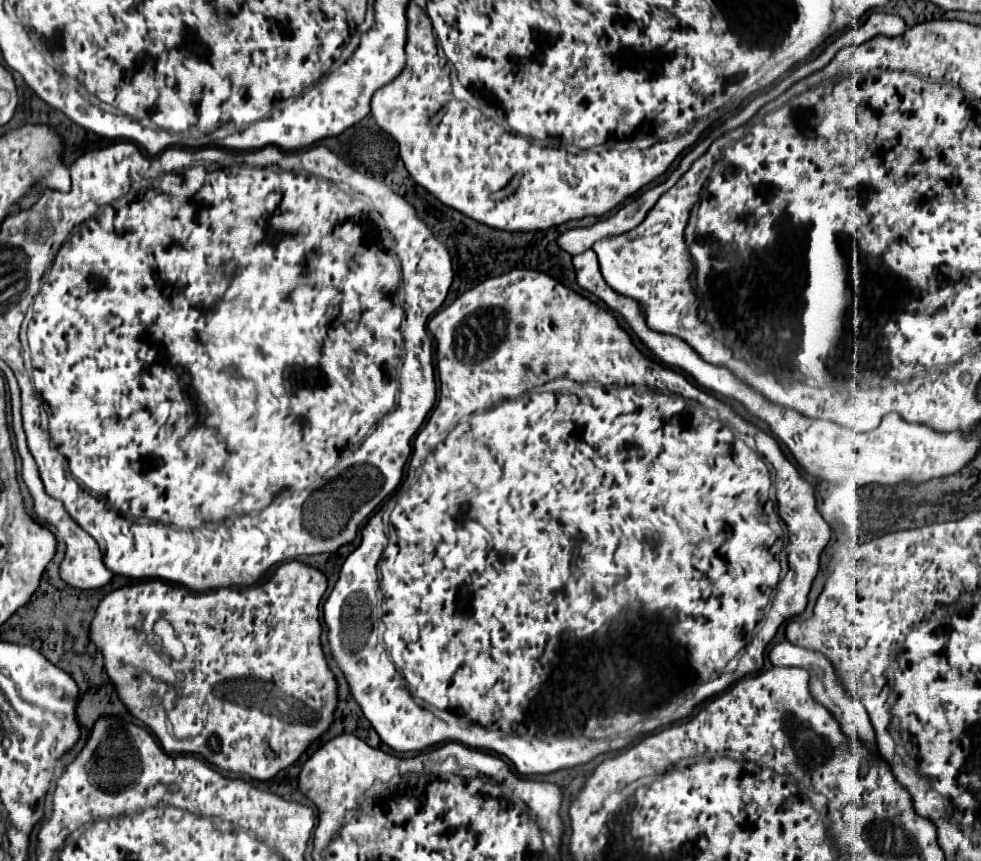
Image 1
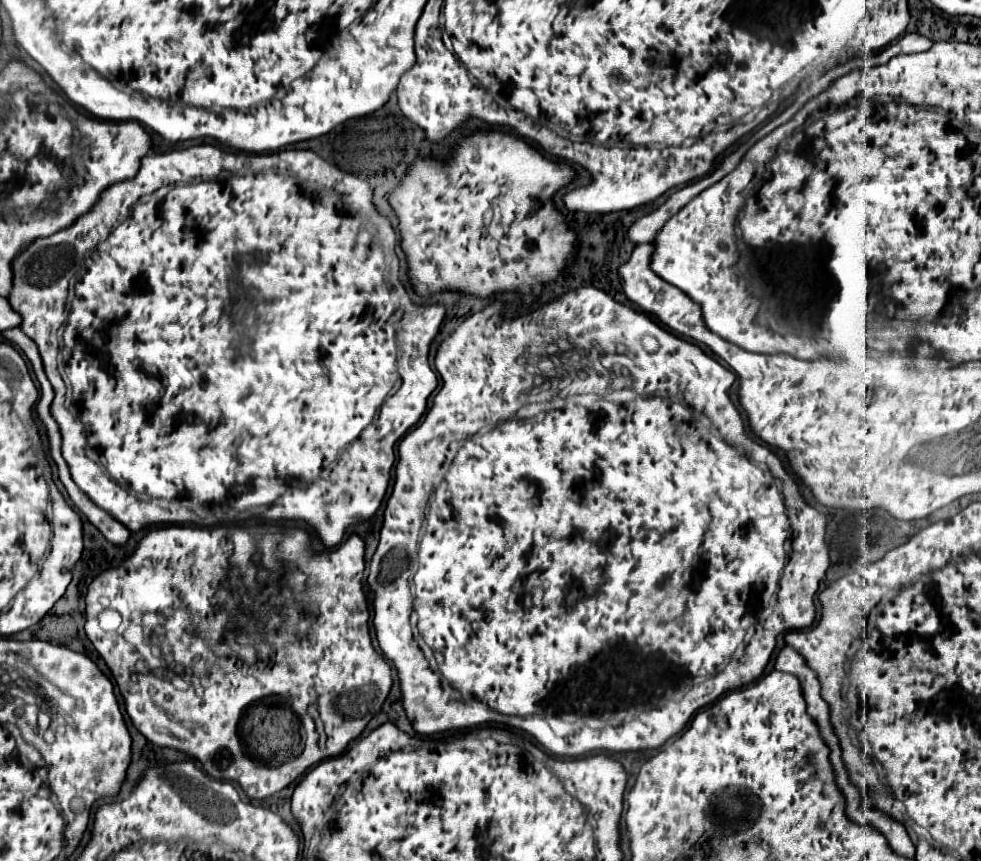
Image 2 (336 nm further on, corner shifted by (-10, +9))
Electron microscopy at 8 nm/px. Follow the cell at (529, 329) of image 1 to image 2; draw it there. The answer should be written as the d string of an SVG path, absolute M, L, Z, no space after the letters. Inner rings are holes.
M581 286L581 288L577 288L577 290L569 290L569 292L565 292L565 294L561 294L561 296L555 296L555 298L549 298L549 300L547 300L547 302L543 302L543 304L537 304L537 306L535 306L535 308L531 308L531 310L527 310L527 312L523 312L523 314L519 314L519 316L517 316L517 318L511 318L511 320L507 320L507 318L503 318L503 306L505 306L505 304L503 304L503 302L499 302L499 300L495 300L495 302L491 302L491 304L489 304L489 306L485 306L485 308L483 308L483 310L479 310L479 312L473 312L473 314L471 314L471 316L467 316L467 318L465 318L465 320L463 320L463 322L461 322L461 324L459 324L459 326L457 326L457 328L455 328L455 330L453 330L453 332L451 332L451 334L449 334L449 336L447 336L447 338L445 338L445 340L443 340L443 342L441 342L441 344L439 344L439 348L437 348L437 372L439 372L439 376L441 376L441 380L443 380L443 386L441 386L441 390L439 390L439 392L437 392L437 394L435 394L435 398L433 398L433 406L431 406L431 410L429 410L429 412L427 412L427 414L425 414L425 418L423 418L423 422L419 422L419 424L417 424L417 426L415 426L415 428L413 428L413 430L409 430L409 432L407 432L407 434L405 434L405 436L403 436L403 440L401 440L401 442L399 442L399 462L398 462L398 464L397 464L397 466L396 466L396 470L395 470L395 486L393 486L393 492L391 492L391 496L389 496L389 500L387 500L387 506L385 506L385 518L383 518L383 528L381 528L381 540L379 540L379 546L377 546L377 550L375 550L375 554L373 554L373 558L371 558L371 562L369 562L369 578L367 578L367 586L369 586L369 590L371 590L371 594L373 594L373 612L375 612L375 614L373 614L373 628L375 628L375 636L377 636L377 642L379 642L379 648L381 648L381 652L383 652L383 654L385 654L385 656L387 656L387 658L389 658L389 660L391 660L391 662L393 662L393 664L395 664L395 668L397 668L397 676L399 676L399 686L401 686L401 706L403 706L403 710L405 710L405 716L407 716L407 718L409 718L409 722L411 722L411 726L413 726L413 730L415 730L415 732L419 732L419 734L427 734L427 736L429 736L429 734L437 734L437 732L445 732L445 730L455 730L455 728L471 728L471 726L475 726L475 724L485 724L485 722L503 722L503 724L507 724L507 726L513 726L513 728L519 728L519 730L521 730L521 728L523 728L523 722L529 722L529 720L531 720L531 718L541 718L541 716L545 716L545 718L547 718L547 708L551 708L551 714L553 714L553 712L557 712L557 716L563 716L563 714L567 714L567 712L571 712L571 710L575 710L575 708L593 708L593 710L591 710L591 714L595 714L595 716L597 716L597 714L599 714L599 716L601 716L601 714L607 714L607 716L609 716L609 714L613 714L613 712L619 712L619 710L627 710L627 708L641 708L641 706L649 706L649 708L651 708L651 706L653 706L653 708L655 708L655 706L657 706L657 704L659 704L659 700L661 700L661 698L665 698L665 696L667 696L667 698L669 698L669 694L671 694L671 692L669 692L669 690L673 690L673 688L671 688L671 686L687 686L687 688L691 688L691 686L695 686L695 684L697 684L697 682L699 682L699 680L695 680L695 676L707 676L707 678L705 678L705 680L703 680L703 682L701 682L701 684L697 684L697 686L695 686L695 688L691 688L691 690L689 690L689 692L687 692L687 694L685 694L685 696L683 696L683 698L681 698L681 700L671 700L671 702L667 702L667 704L665 704L665 706L663 706L663 708L659 708L659 710L651 710L651 712L643 712L643 714L639 714L639 716L637 716L637 718L633 718L633 720L631 720L631 722L625 722L625 724L619 724L619 726L615 726L615 728L613 728L613 726L605 726L605 728L603 728L603 730L591 730L591 728L587 728L587 726L583 726L583 728L581 728L581 730L579 730L579 732L577 732L577 734L575 734L575 736L565 736L565 738L559 738L559 736L555 736L555 734L553 734L553 732L551 732L551 736L545 736L545 734L543 734L543 732L541 732L541 730L533 730L533 732L531 732L531 730L527 730L527 732L529 732L529 734L531 734L531 736L535 736L535 738L537 738L537 740L539 740L539 742L543 742L543 744L545 744L545 746L549 746L549 748L547 748L547 750L549 750L549 752L551 752L551 754L555 754L555 756L583 756L583 754L589 754L589 752L595 752L595 750L607 750L607 752L625 752L625 750L647 750L647 748L659 748L659 746L661 746L661 744L665 744L665 742L667 742L667 740L669 740L669 738L671 738L671 736L673 736L673 734L677 734L677 732L681 732L681 730L683 730L683 728L685 728L685 724L687 724L687 722L689 722L689 718L691 718L691 716L693 716L693 712L698 712L698 711L699 711L699 710L701 710L701 709L702 709L702 708L703 708L703 707L705 707L705 706L708 706L708 705L709 705L709 704L710 704L710 705L711 705L711 702L715 702L715 700L717 700L717 698L719 698L719 696L721 696L721 694L723 694L723 692L727 692L727 690L733 690L733 688L739 688L739 686L743 686L743 684L749 684L749 682L751 682L751 680L755 680L755 678L759 678L759 676L761 676L761 672L763 672L763 668L765 668L765 666L767 666L767 662L769 662L769 658L771 658L771 652L773 652L773 650L775 650L775 644L777 644L777 636L779 636L779 634L783 634L783 632L787 632L787 630L799 630L799 628L809 628L809 626L811 626L811 624L813 624L813 620L815 620L815 614L817 614L817 612L815 612L815 602L813 602L813 596L815 596L815 592L817 592L817 588L819 588L819 582L821 582L821 578L823 578L823 576L825 576L825 570L827 570L827 568L829 568L829 550L827 550L827 544L825 544L825 528L827 528L827 516L825 516L825 512L821 512L821 510L819 510L819 508L817 508L817 506L811 506L811 504L809 504L809 502L807 502L807 500L805 500L805 498L803 498L803 494L801 494L801 490L799 490L799 486L797 486L797 482L795 482L795 480L793 480L793 478L791 478L791 474L789 474L789 472L787 472L787 470L785 470L785 466L783 466L783 462L781 462L781 458L779 458L779 455L778 455L778 454L777 454L777 453L776 453L776 452L774 452L774 451L772 451L772 450L771 450L771 449L770 449L770 448L769 448L769 447L768 447L768 446L766 446L766 445L765 445L765 444L761 444L761 443L759 443L759 442L758 442L758 441L757 441L757 440L755 440L755 439L754 439L754 438L753 438L753 437L752 437L752 436L750 436L750 435L749 435L749 434L748 434L748 433L747 433L747 431L746 431L746 430L745 430L745 426L744 426L744 430L743 430L743 426L741 426L741 420L742 420L742 419L741 419L741 418L739 418L739 414L737 414L737 408L735 408L735 406L733 406L733 402L731 402L731 400L729 400L729 394L727 394L727 392L729 392L729 386L731 386L731 384L733 384L733 380L735 380L735 374L733 374L733 372L731 372L731 370L727 370L727 368L725 368L725 366L721 366L721 364L719 364L719 362L715 362L715 360L713 360L713 358L711 358L711 356L707 356L707 354L705 354L705 352L703 352L703 350L701 350L701 348L699 348L699 346L695 346L695 344L691 344L691 342L687 342L687 340L683 340L683 338L677 338L677 336L673 336L673 334L671 334L671 332L667 332L667 330L665 330L665 328L661 328L661 326L659 326L659 324L657 324L657 322L653 322L653 320L651 320L651 318L649 318L649 316L645 316L645 314L641 314L641 312L635 312L635 310L633 310L633 308L629 308L629 306L623 306L623 304L619 304L619 302L615 302L615 300L613 300L613 298L611 298L611 296L607 296L607 294L605 294L605 292L601 292L601 290L597 290L597 288L593 288L593 286ZM499 318L501 318L501 326L499 326ZM589 332L597 332L597 342L595 342L595 340L593 340L593 336L589 336ZM579 340L591 340L591 344L601 344L601 346L605 346L605 348L607 348L607 346L613 346L613 344L625 344L625 346L627 346L627 356L629 356L629 358L631 358L631 360L633 360L633 364L631 364L631 368L629 368L629 374L631 374L631 389L629 389L629 388L627 388L627 389L623 389L623 390L619 390L619 391L613 391L613 392L611 392L611 393L606 393L606 394L604 394L604 396L603 396L603 395L602 395L602 396L600 396L600 397L599 397L599 396L598 396L598 398L595 398L595 397L596 397L596 396L591 396L591 395L590 395L590 394L589 394L589 393L588 393L588 394L580 394L580 395L573 395L573 396L569 396L569 394L573 394L573 392L575 392L575 388L577 388L577 392L579 392L579 390L581 390L581 388L579 388L579 386L581 386L581 382L579 382L579 380L583 380L583 378L585 378L585 376L587 376L587 374L589 374L589 376L591 376L591 366L597 366L597 362L599 362L599 360L597 360L597 358L599 358L599 356L597 356L597 352L585 352L585 358L583 358L583 352L581 352L581 356L579 356L579 354L577 354L577 356L575 356L575 354L571 354L571 356L555 356L555 352L563 352L563 350L567 350L567 348L573 348L573 346L575 346L575 344L579 344ZM581 358L583 358L583 360L585 360L585 362L579 362L579 360L581 360ZM589 362L591 362L591 364L589 364ZM575 384L577 384L577 386L575 386ZM681 394L683 394L683 396L681 396ZM555 396L557 396L557 397L555 397ZM559 396L563 396L563 398L560 398L560 397L559 397ZM565 396L568 396L568 397L566 397L566 398L565 398ZM551 398L554 398L554 399L552 399L552 400L551 400ZM683 398L685 398L685 400L687 400L687 402L685 402L685 400L683 400ZM547 400L551 400L551 401L549 401L549 402L547 402ZM531 402L546 402L546 403L540 403L540 404L535 404L535 405L534 405L534 406L533 406L533 407L532 407L532 408L531 408L531 410L527 410L527 405L526 405L526 406L523 406L523 404L531 404ZM689 404L691 404L691 406L689 406ZM521 406L523 406L523 407L522 407L522 408L521 408ZM519 408L521 408L521 409L519 409ZM693 408L695 408L695 410L693 410ZM517 410L518 410L518 411L517 411ZM515 412L516 412L516 414L515 414ZM513 414L515 414L515 415L514 415L514 416L513 416ZM485 426L487 426L487 428L485 428ZM479 428L481 428L481 430L479 430ZM717 428L719 428L719 430L717 430ZM727 430L739 430L739 444L735 444L735 446L741 446L741 448L743 448L743 450L741 450L741 448L735 448L735 446L733 446L733 444L731 444L731 442L729 442L729 440L731 440L731 436L725 436L725 432L727 432ZM471 432L475 432L475 434L471 434ZM745 433L746 433L746 434L745 434ZM463 438L467 438L467 440L463 440ZM723 438L725 438L725 440L723 440ZM727 442L729 442L729 444L727 444ZM447 448L449 448L449 450L447 450ZM651 448L653 448L653 450L651 450ZM439 464L441 464L441 468L439 468ZM421 468L423 468L423 472L421 472ZM439 472L441 472L441 474L439 474ZM771 474L772 474L772 476L771 476ZM775 479L776 479L776 480L777 480L777 484L775 484ZM487 492L491 492L491 496L487 496ZM493 498L495 498L495 500L493 500ZM427 500L429 500L429 502L427 502ZM783 500L787 500L787 508L791 508L791 512L795 512L795 520L791 520L791 524L789 524L789 518L787 518L787 508L785 508L785 502L783 502ZM423 508L425 508L425 530L423 530L423 532L425 532L425 534L423 534L423 538L421 538L421 542L419 542L419 554L417 554L417 570L415 570L415 566L413 566L413 568L411 568L411 558L409 558L409 556L407 556L407 550L405 550L405 548L407 548L407 538L405 538L405 536L401 536L401 538L399 538L399 536L393 536L393 534L397 534L397 532L401 532L401 534L403 534L403 532L417 532L417 534L419 534L419 528L421 528L421 522L423 522ZM487 512L489 512L489 514L491 514L491 518L489 518L489 520L487 520ZM791 528L795 528L795 544L793 544L793 550L791 550L791 556L789 556L789 562L787 562L787 572L785 572L785 576L783 576L783 580L781 580L781 570L783 570L783 566L785 566L785 556L787 556L787 554L785 554L785 540L787 540L787 538L789 538L789 534L791 534ZM747 536L751 536L751 540L747 540ZM411 572L415 572L415 574L413 574L413 586L415 586L415 602L413 602L413 596L411 596L411 586L409 586L409 578L411 578ZM779 580L781 580L781 582L779 582ZM777 582L779 582L779 596L777 596L777 606L775 606L775 610L773 610L773 614L771 614L771 616L769 616L769 618L767 618L767 620L763 620L763 622L755 622L755 616L753 616L753 614L751 614L751 610L749 610L749 598L751 598L751 592L753 592L753 590L755 590L755 588L757 588L757 586L767 586L767 584L777 584ZM739 592L741 592L741 596L739 596ZM411 610L415 610L415 611L413 611L413 612L412 612L412 615L411 615ZM416 612L417 612L417 614L416 614ZM418 616L419 616L419 620L417 620L417 619L418 619ZM409 618L411 618L411 623L412 623L412 628L413 628L413 631L414 631L414 635L415 635L415 638L413 638L413 632L411 632L411 626L409 626ZM625 620L627 620L627 622L625 622ZM753 624L755 624L755 634L753 634L753 638L751 638L751 642L749 642L749 646L747 646L747 650L745 650L745 656L743 656L743 658L741 658L741 660L737 660L737 662L735 662L735 660L731 660L731 658L733 658L733 654L735 654L735 650L737 650L737 646L739 646L739 644L741 644L741 640L743 640L743 636L745 636L745 632L747 632L747 628L749 628L749 626L753 626ZM418 630L419 630L419 633L418 633ZM419 634L421 634L421 638L423 638L423 640L425 640L425 644L427 644L427 646L429 646L429 648L431 648L431 650L433 650L433 654L435 654L435 658L437 658L437 666L439 666L439 672L441 672L441 675L440 675L440 673L438 673L438 672L434 672L434 671L433 671L433 670L429 670L429 664L427 664L427 660L425 660L425 656L423 656L423 652L421 652L421 648L419 648L419 644L417 644L417 642L415 642L415 639L416 639L416 640L418 640L418 641L419 641L419 640L420 640L420 635L419 635ZM635 644L637 644L637 646L635 646ZM727 654L729 654L729 656L731 656L731 658L725 658L725 656L727 656ZM729 660L731 660L731 662L729 662ZM725 662L729 662L729 664L725 664ZM721 664L725 664L725 666L721 666ZM719 666L721 666L721 668L719 668ZM687 668L689 668L689 672L687 672ZM691 674L693 674L693 676L691 676ZM442 676L443 676L443 678L445 678L445 680L447 680L447 682L449 682L449 686L451 686L451 688L453 688L453 690L457 690L457 692L459 692L459 694L461 694L461 698L463 698L463 701L461 701L461 700L459 700L459 699L458 699L458 700L456 700L456 698L459 698L459 697L448 697L448 696L443 696L443 691L444 691L444 690L441 690L441 682L442 682ZM599 678L627 678L627 682L625 682L625 684L599 684ZM599 692L601 692L601 694L599 694ZM607 692L611 692L611 694L607 694ZM469 702L471 702L471 704L473 704L473 706L471 706L471 704L469 704ZM695 710L697 710L697 711L695 711Z

